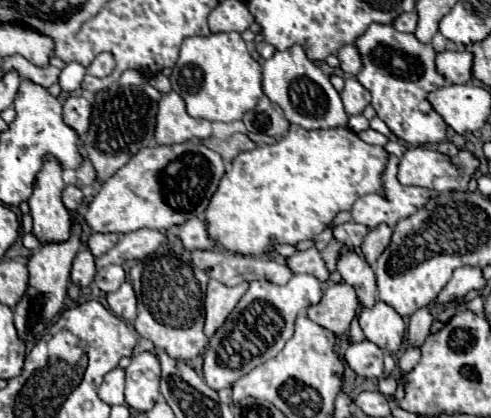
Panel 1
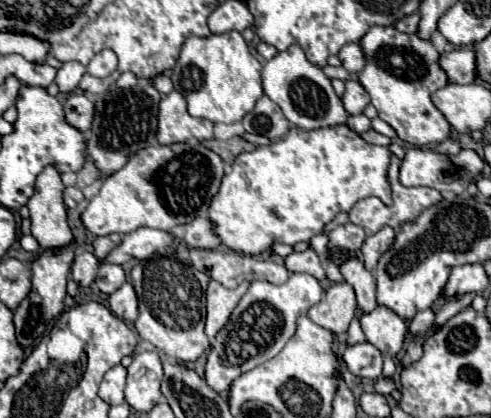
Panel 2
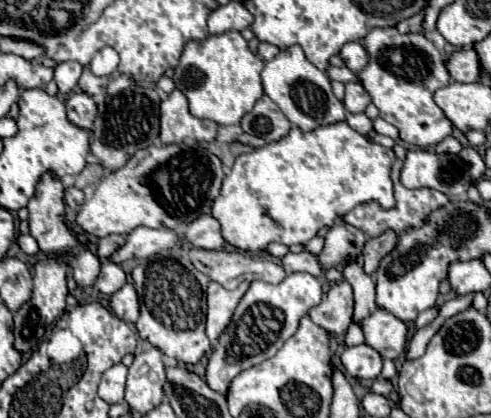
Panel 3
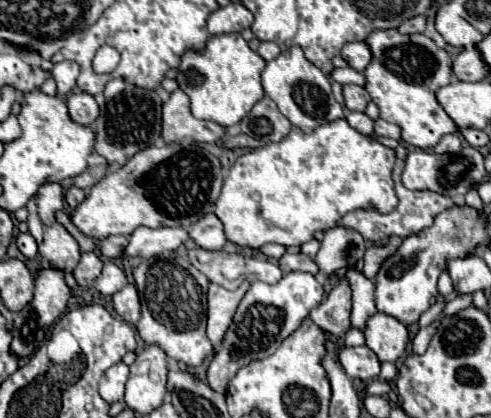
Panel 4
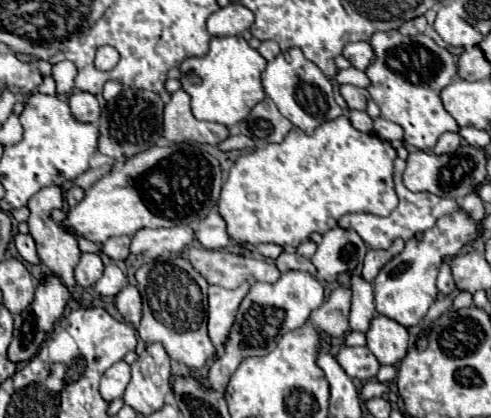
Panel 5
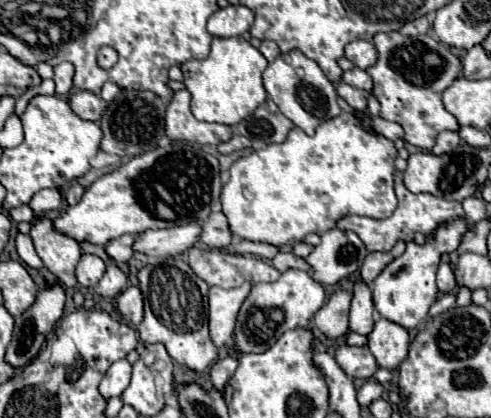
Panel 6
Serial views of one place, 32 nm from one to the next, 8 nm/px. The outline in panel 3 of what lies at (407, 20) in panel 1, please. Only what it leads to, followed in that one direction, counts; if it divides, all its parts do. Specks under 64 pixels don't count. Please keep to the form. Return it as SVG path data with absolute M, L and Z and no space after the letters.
M414 14L414 16L406 18L406 20L402 20L396 28L398 28L398 32L402 32L402 34L408 34L408 32L420 32L420 30L422 30L420 24L422 24L422 14Z

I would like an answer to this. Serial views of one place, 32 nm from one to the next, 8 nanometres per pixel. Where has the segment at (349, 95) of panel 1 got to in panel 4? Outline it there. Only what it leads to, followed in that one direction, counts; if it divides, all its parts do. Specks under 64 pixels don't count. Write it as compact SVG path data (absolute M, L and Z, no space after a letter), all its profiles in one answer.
M344 84L344 104L352 112L364 112L370 102L370 96L364 86L356 84Z

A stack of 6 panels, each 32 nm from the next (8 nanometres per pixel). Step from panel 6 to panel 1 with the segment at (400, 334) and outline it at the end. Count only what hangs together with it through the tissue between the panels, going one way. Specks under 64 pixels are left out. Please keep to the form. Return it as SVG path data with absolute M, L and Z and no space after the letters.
M376 300L372 308L364 306L360 310L358 320L364 336L376 346L380 346L382 350L396 352L402 346L406 322L390 304Z

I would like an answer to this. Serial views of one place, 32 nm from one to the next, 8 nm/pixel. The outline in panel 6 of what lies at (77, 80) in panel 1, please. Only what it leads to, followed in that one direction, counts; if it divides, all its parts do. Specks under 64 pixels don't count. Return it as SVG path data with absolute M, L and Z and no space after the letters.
M62 62L58 66L54 66L54 82L56 82L56 94L58 96L66 96L68 92L72 92L72 80L74 80L74 68L68 62Z

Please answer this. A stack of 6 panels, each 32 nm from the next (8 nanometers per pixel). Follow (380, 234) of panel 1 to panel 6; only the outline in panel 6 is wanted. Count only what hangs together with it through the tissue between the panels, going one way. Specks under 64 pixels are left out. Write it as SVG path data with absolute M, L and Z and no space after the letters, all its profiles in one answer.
M398 240L398 242L394 244L394 248L388 250L388 252L370 252L370 254L366 256L364 264L362 264L362 270L360 270L362 280L364 280L366 284L372 284L372 280L384 270L384 266L404 252L404 246L406 246L406 244L404 244L402 240Z

